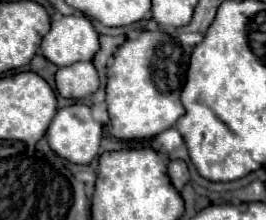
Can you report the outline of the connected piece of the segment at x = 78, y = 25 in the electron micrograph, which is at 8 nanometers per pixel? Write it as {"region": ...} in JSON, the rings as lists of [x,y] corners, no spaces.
{"region":[[[63,16],[51,24],[51,30],[45,34],[41,42],[41,50],[43,50],[43,56],[55,66],[69,66],[79,60],[93,60],[93,56],[99,52],[99,34],[95,32],[89,18]]]}

